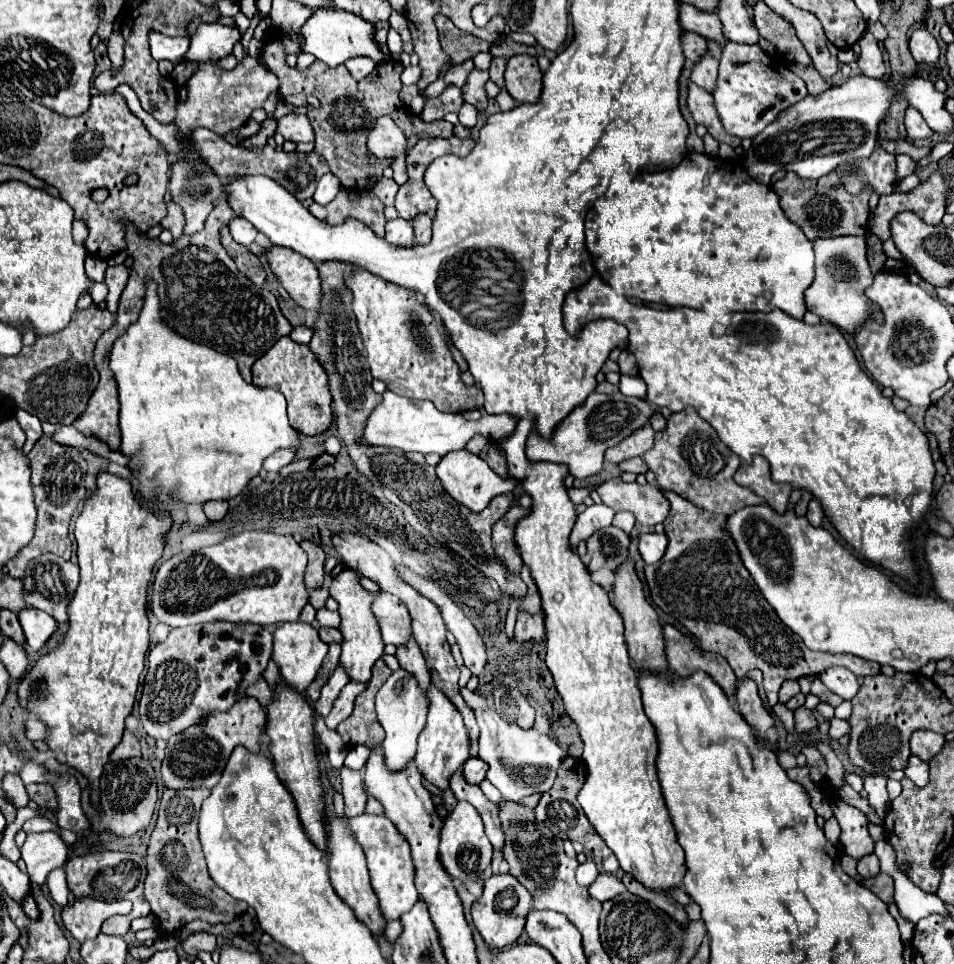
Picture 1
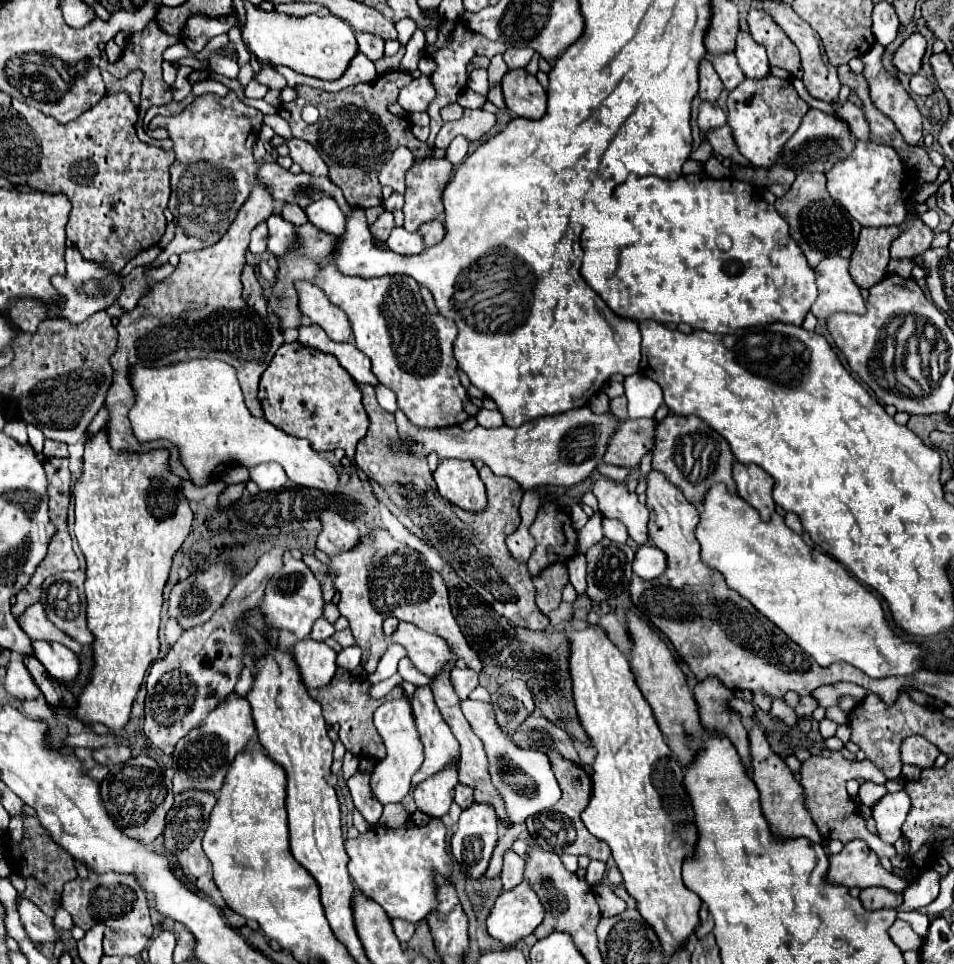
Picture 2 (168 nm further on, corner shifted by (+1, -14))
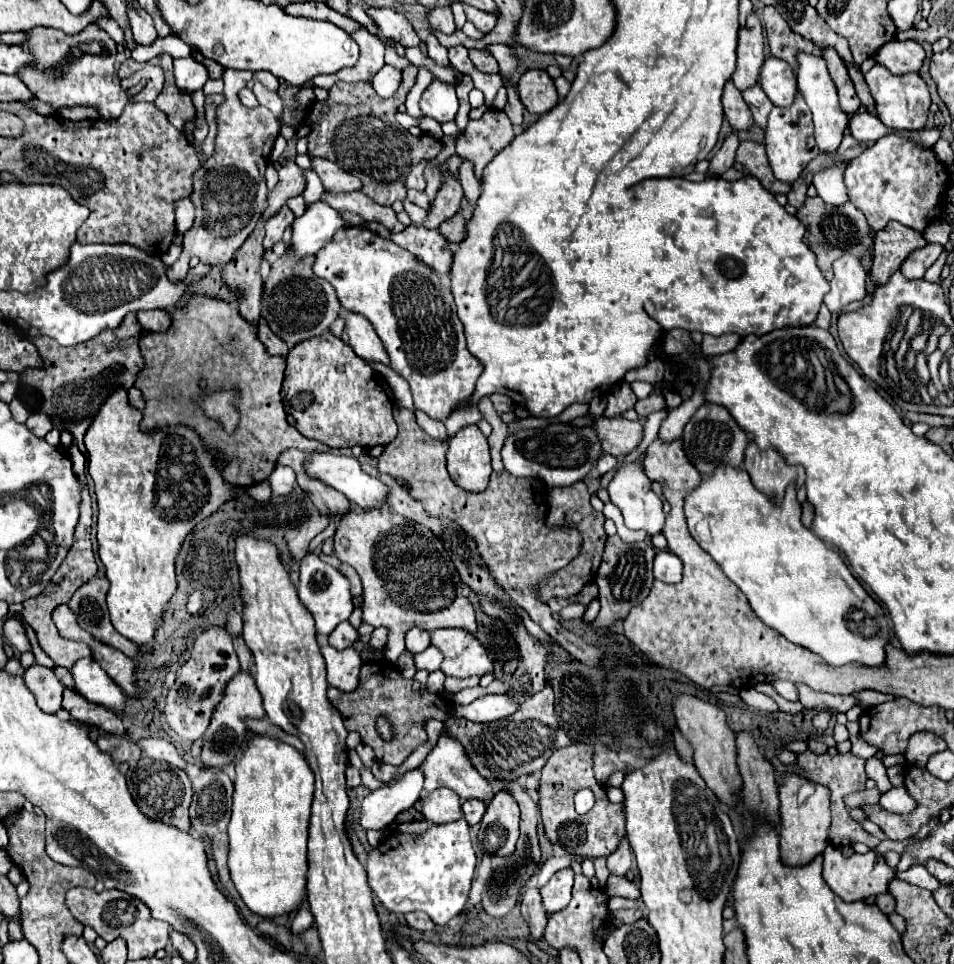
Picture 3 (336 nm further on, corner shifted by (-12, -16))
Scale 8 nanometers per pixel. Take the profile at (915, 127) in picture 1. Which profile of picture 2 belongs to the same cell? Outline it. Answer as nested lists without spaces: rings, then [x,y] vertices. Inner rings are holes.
[[[876,42],[876,44],[868,50],[868,54],[862,58],[862,62],[864,62],[862,74],[864,74],[866,82],[868,82],[870,100],[874,102],[874,106],[876,106],[884,116],[888,116],[888,118],[896,124],[896,128],[898,128],[898,132],[904,136],[904,140],[906,140],[910,146],[916,146],[918,140],[922,138],[922,116],[920,116],[920,112],[918,112],[918,108],[916,108],[912,96],[904,90],[900,78],[894,76],[894,74],[890,74],[890,72],[886,70],[886,66],[882,64],[882,54],[884,54],[884,46]]]

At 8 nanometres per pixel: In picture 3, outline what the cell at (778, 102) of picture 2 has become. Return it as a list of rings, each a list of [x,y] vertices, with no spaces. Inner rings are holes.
[[[801,94],[795,96],[791,106],[773,106],[767,118],[767,126],[765,126],[765,152],[767,152],[767,160],[769,166],[773,168],[773,174],[791,184],[799,178],[799,174],[803,172],[803,168],[819,154],[815,136],[813,136],[813,122],[811,122],[811,112],[803,100]]]

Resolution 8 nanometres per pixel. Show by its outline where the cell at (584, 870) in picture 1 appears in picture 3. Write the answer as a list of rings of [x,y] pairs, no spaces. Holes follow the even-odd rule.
[[[623,840],[623,844],[619,844],[619,848],[607,858],[607,868],[615,876],[625,876],[627,870],[631,868],[631,862],[633,862],[631,846],[627,844],[627,840]]]

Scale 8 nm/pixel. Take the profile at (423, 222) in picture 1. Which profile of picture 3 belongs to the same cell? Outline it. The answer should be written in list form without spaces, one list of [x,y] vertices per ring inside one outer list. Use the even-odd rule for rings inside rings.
[[[455,214],[453,218],[449,218],[447,222],[443,222],[443,224],[439,226],[439,232],[441,232],[447,240],[451,240],[453,244],[459,244],[459,242],[463,240],[463,228],[465,228],[465,218],[463,218],[463,214]]]

